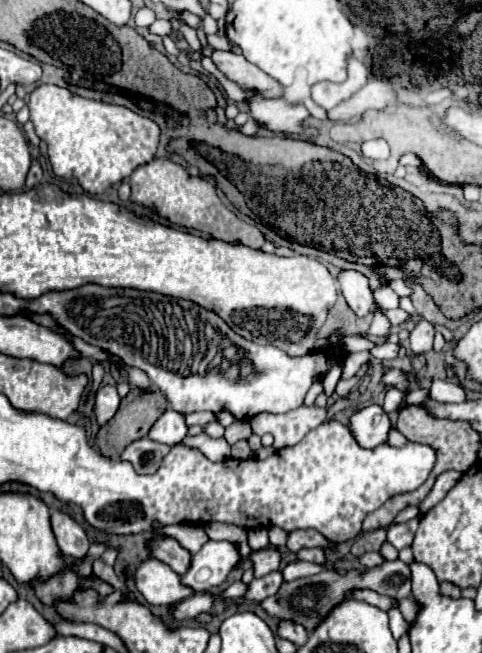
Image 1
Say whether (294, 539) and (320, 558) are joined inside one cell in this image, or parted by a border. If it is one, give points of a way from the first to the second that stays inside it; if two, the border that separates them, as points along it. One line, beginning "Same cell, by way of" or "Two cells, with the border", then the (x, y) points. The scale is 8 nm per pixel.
Two cells, with the border (293, 553), (295, 551), (300, 551), (302, 548), (320, 547), (325, 549)

